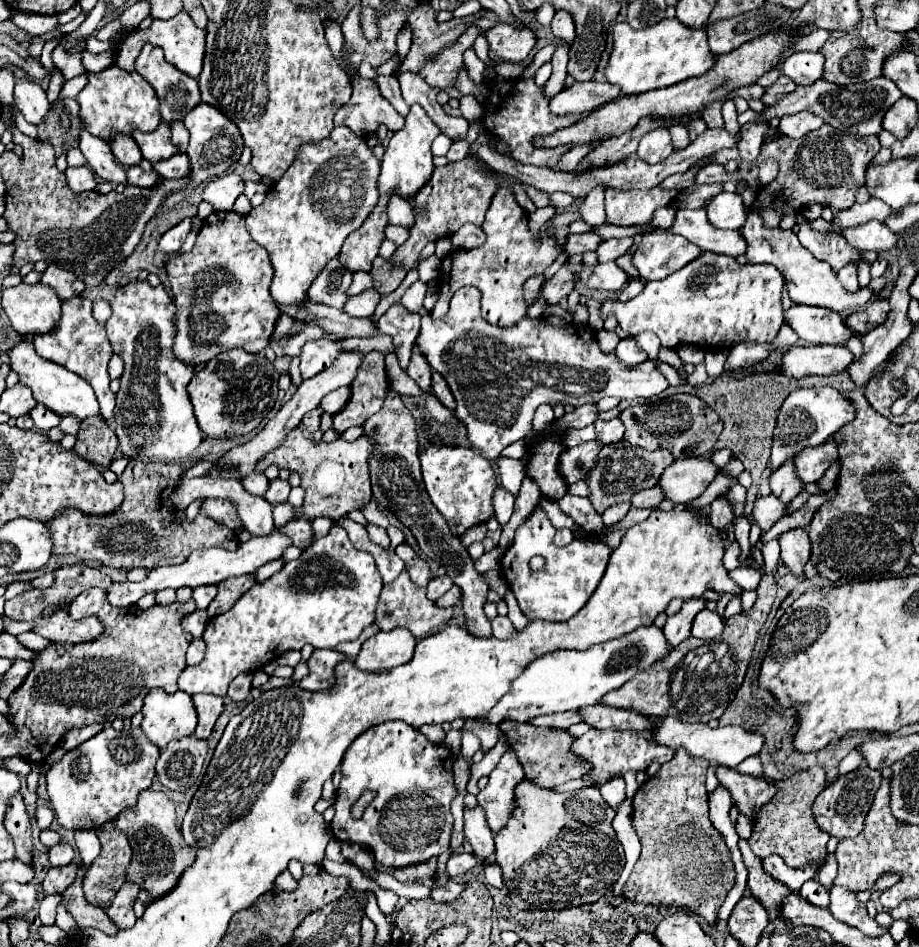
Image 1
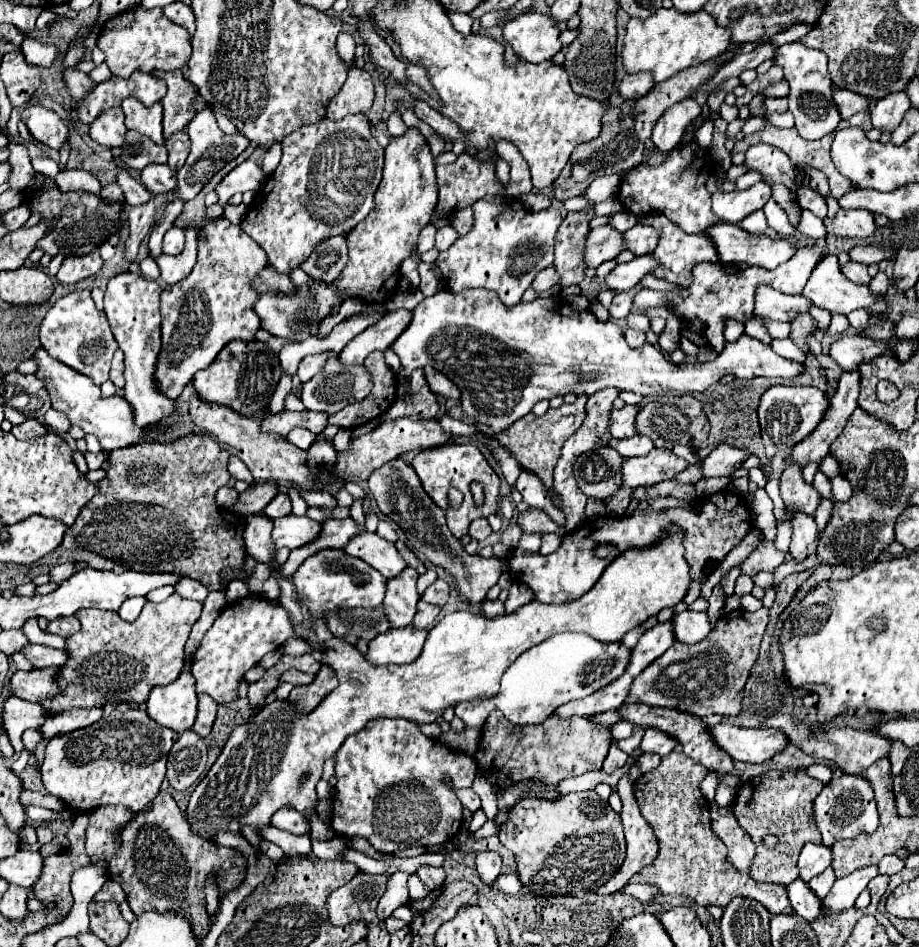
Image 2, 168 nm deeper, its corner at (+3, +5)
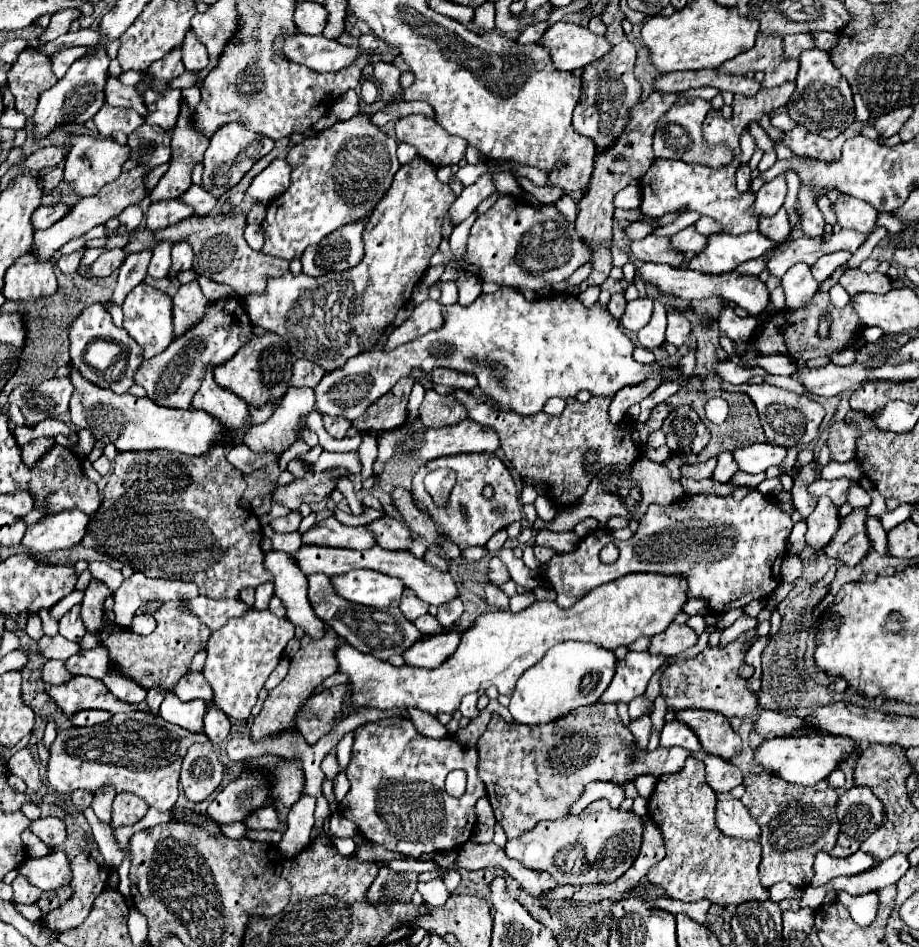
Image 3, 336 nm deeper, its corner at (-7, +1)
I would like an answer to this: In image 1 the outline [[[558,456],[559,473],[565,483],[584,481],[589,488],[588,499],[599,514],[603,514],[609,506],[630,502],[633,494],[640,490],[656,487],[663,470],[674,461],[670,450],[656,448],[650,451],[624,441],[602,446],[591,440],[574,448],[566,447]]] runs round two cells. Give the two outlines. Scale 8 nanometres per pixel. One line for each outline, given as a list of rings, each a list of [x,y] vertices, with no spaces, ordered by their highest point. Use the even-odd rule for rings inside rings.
[[[591,440],[574,448],[566,447],[562,450],[561,454],[558,455],[558,467],[559,473],[567,485],[584,481],[586,471],[591,469],[601,448],[602,445]]]
[[[624,441],[602,446],[584,478],[590,493],[588,499],[599,514],[603,514],[609,506],[630,502],[636,492],[656,487],[661,473],[673,461],[674,456],[672,456],[671,451],[663,448],[650,451],[639,446],[631,446],[629,442]]]

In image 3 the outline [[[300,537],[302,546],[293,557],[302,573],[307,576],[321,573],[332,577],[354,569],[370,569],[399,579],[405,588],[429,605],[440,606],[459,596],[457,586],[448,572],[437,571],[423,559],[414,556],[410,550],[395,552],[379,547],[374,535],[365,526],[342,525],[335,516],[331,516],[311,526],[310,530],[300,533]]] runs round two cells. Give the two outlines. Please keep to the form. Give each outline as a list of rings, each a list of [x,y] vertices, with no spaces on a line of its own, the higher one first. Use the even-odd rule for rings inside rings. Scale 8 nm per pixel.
[[[335,516],[316,523],[310,530],[300,533],[300,537],[302,546],[363,550],[376,544],[374,535],[365,526],[342,525]]]
[[[378,544],[363,550],[300,546],[293,557],[298,562],[298,567],[300,567],[302,573],[307,576],[321,573],[324,576],[332,577],[348,573],[354,569],[370,569],[384,573],[402,581],[405,588],[410,589],[411,592],[415,593],[415,596],[420,597],[429,605],[440,606],[459,596],[457,586],[454,585],[453,578],[448,572],[437,571],[435,567],[428,565],[423,559],[414,556],[410,550],[395,552],[379,547]]]

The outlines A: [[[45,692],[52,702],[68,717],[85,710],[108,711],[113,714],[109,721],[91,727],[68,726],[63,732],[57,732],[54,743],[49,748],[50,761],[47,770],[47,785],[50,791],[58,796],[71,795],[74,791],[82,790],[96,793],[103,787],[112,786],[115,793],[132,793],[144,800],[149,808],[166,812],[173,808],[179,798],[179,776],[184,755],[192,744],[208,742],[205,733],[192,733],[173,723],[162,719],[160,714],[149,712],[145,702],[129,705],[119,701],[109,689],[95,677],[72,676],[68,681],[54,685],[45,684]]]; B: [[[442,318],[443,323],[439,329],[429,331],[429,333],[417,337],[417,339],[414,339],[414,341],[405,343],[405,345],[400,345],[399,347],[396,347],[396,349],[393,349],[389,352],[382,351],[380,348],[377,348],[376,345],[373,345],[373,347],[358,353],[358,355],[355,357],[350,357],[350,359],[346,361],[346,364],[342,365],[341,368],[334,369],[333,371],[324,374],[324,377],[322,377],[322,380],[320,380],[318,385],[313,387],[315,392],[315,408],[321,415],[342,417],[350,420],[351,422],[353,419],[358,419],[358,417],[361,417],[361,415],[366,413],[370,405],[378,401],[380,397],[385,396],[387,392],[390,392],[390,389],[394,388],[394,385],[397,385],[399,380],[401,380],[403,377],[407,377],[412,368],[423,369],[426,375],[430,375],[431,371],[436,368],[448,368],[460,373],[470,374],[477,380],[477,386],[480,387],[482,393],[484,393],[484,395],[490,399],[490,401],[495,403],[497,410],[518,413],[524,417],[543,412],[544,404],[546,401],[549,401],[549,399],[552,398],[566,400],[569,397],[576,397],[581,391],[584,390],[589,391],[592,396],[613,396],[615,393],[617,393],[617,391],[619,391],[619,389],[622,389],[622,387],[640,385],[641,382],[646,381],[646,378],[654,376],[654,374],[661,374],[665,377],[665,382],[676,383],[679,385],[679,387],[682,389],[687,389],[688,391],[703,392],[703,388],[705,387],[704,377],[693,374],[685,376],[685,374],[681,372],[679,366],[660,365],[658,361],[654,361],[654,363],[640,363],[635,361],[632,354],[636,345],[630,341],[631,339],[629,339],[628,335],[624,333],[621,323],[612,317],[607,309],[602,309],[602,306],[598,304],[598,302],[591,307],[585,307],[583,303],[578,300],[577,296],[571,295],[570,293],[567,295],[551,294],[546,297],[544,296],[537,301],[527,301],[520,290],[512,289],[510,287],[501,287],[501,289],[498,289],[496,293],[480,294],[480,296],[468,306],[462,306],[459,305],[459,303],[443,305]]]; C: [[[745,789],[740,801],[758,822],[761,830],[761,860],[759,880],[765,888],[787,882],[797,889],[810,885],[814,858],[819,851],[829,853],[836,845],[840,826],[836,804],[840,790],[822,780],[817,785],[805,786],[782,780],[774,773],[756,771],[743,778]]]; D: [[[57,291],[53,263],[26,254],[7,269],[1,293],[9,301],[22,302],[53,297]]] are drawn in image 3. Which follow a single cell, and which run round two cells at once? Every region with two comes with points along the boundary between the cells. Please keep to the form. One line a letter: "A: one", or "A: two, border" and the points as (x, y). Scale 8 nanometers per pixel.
A: two, border (148, 712), (134, 709), (113, 714)
B: one
C: one
D: one

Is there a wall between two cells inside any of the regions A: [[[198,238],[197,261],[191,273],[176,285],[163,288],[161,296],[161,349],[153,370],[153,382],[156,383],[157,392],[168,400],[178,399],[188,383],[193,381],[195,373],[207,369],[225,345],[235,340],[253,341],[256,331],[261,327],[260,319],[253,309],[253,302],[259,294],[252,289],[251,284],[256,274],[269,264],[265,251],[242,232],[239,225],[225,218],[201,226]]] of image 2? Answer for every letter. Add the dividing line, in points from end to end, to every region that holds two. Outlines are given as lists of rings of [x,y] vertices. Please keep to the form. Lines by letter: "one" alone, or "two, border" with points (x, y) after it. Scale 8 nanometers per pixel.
A: one

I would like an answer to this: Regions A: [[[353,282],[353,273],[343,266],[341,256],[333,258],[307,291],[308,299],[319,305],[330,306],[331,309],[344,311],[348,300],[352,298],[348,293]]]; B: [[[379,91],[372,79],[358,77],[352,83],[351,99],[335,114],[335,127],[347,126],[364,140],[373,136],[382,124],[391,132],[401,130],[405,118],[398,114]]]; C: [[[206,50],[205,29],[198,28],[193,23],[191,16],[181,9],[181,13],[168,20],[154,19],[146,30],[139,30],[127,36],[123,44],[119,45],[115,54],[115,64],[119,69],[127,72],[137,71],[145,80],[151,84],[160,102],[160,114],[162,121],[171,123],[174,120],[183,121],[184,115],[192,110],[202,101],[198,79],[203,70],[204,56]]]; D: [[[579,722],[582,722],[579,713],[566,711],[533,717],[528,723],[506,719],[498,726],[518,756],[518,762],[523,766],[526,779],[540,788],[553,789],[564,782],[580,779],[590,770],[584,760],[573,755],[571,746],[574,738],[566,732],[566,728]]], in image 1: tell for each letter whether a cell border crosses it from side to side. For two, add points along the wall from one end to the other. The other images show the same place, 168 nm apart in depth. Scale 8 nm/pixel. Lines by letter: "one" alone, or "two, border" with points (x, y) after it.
A: one
B: one
C: two, border (134, 70), (133, 60), (149, 42), (158, 45), (164, 57), (178, 69), (197, 79)
D: two, border (528, 723), (547, 727), (565, 730)

